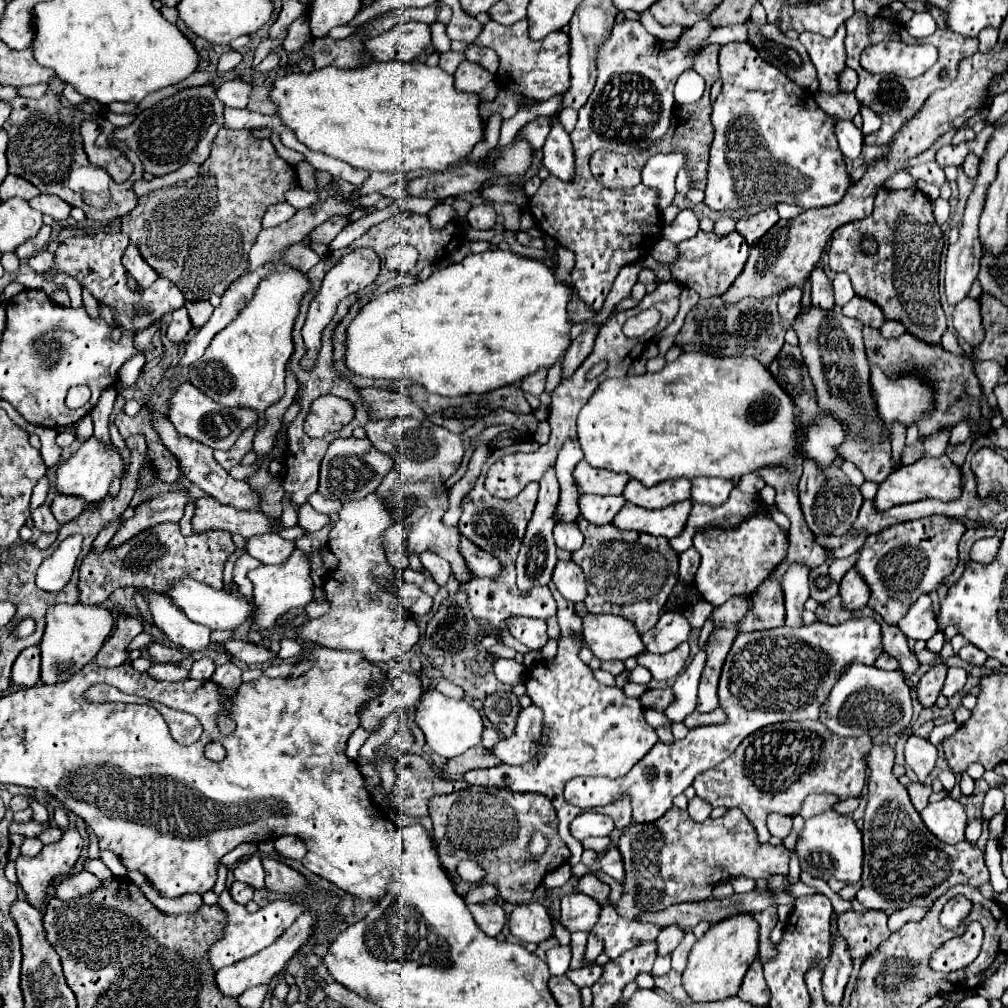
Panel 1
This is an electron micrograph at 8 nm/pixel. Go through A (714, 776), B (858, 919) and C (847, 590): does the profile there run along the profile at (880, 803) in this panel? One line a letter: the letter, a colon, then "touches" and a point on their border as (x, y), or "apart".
A: touches (866, 762)
B: touches (878, 910)
C: apart

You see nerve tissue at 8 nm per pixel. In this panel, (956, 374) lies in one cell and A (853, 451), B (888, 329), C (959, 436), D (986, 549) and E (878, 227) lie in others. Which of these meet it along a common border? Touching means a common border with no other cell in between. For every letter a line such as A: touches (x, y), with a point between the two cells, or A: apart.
A: touches (864, 344)
B: touches (887, 337)
C: touches (960, 421)
D: apart
E: touches (922, 339)

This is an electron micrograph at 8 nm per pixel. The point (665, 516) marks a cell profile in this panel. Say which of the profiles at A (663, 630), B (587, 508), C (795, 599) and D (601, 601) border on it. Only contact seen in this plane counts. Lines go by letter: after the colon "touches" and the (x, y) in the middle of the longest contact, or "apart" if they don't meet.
A: apart
B: touches (618, 511)
C: apart
D: touches (640, 531)

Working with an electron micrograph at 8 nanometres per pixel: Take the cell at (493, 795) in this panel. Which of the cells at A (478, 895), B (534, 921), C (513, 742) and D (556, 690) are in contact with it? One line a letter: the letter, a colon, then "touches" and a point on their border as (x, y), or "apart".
A: touches (494, 887)
B: touches (522, 903)
C: apart
D: touches (534, 793)

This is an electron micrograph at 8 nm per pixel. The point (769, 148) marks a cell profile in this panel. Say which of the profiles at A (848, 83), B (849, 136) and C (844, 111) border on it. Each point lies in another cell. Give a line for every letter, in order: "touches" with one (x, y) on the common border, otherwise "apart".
A: apart
B: touches (837, 139)
C: touches (821, 108)

